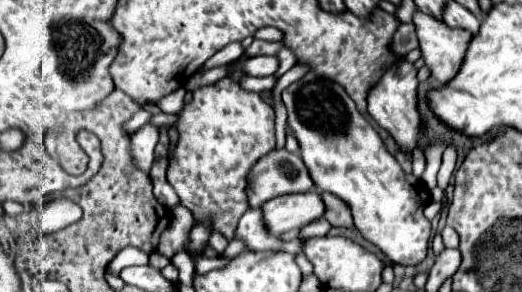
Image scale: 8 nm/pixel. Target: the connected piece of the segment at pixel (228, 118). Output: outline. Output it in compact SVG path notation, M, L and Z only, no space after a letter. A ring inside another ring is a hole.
M222 78L194 90L192 102L184 104L174 122L178 140L168 156L168 182L194 220L206 222L210 232L220 232L226 240L234 240L238 220L248 210L246 188L252 166L276 144L272 114L262 96L248 94L232 78Z

